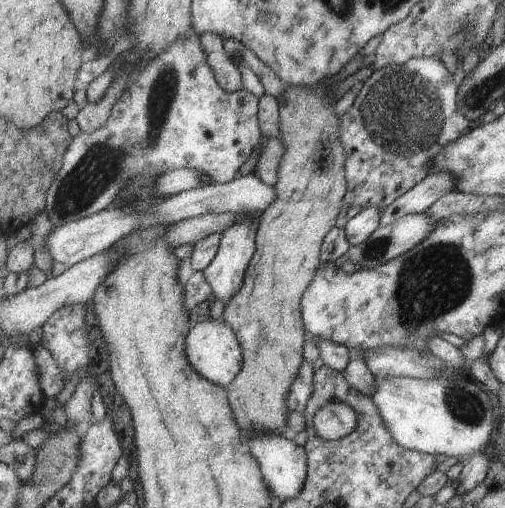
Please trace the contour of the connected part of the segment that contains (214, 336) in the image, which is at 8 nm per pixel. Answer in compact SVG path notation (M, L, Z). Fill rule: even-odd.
M210 319L194 324L186 337L186 355L190 365L214 385L230 385L232 379L242 369L243 351L235 331L222 319Z

